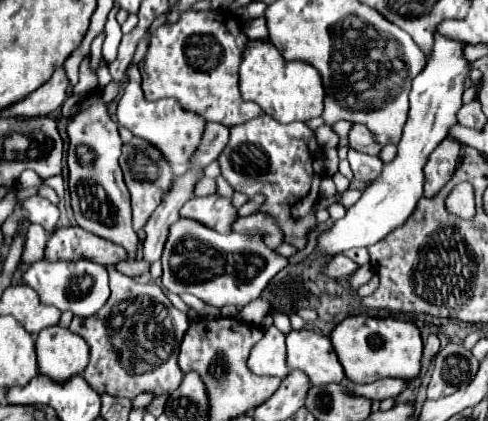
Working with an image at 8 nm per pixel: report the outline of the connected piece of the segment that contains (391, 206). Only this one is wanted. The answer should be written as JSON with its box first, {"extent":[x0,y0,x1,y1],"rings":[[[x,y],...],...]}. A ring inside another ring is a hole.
{"extent":[314,33,468,259],"rings":[[[436,33],[436,43],[428,65],[412,81],[410,113],[396,157],[382,167],[382,173],[364,189],[362,197],[348,209],[346,217],[334,221],[330,229],[318,235],[314,249],[316,255],[330,259],[352,247],[370,247],[384,239],[390,231],[398,229],[410,217],[410,213],[414,213],[418,199],[422,199],[422,169],[428,161],[428,155],[438,147],[440,141],[446,139],[448,127],[456,123],[456,111],[462,107],[460,99],[464,93],[464,77],[468,73],[468,61],[462,55],[462,47],[464,45],[460,41],[450,41]]]}

